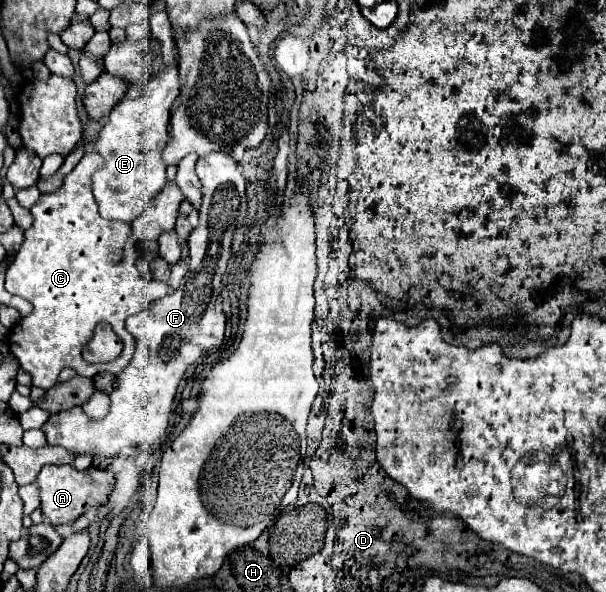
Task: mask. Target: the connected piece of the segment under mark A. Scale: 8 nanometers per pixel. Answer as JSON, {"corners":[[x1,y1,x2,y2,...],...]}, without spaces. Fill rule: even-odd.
{"corners":[[44,465,36,481,40,485,42,513,52,525,74,523,80,515,84,515,94,505,106,505,116,483,110,469,88,467,86,471,78,471,72,465]]}

